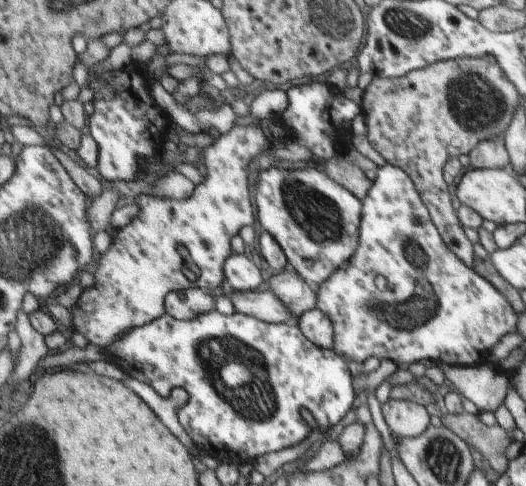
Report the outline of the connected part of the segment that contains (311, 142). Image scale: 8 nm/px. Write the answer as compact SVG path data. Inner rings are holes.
M314 80L314 84L293 86L287 90L288 108L280 116L293 140L312 152L312 164L322 168L323 164L332 160L334 152L334 126L342 130L344 122L350 122L360 114L360 108L354 100L350 100L344 91L329 85L326 80Z

